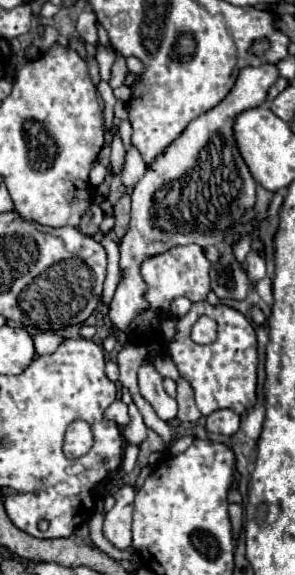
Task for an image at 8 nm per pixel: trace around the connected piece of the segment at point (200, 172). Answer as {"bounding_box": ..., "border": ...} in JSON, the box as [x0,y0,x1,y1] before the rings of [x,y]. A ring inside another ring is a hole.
{"bounding_box":[110,63,278,331],"border":[[[272,63],[240,69],[232,91],[214,109],[196,117],[136,183],[130,229],[120,241],[122,279],[110,303],[110,319],[118,329],[126,331],[130,321],[148,309],[144,299],[146,283],[140,277],[140,265],[148,255],[186,243],[200,247],[216,245],[224,241],[226,229],[240,223],[246,209],[254,207],[256,181],[236,147],[234,121],[238,113],[260,107],[278,77],[278,69]]]}

